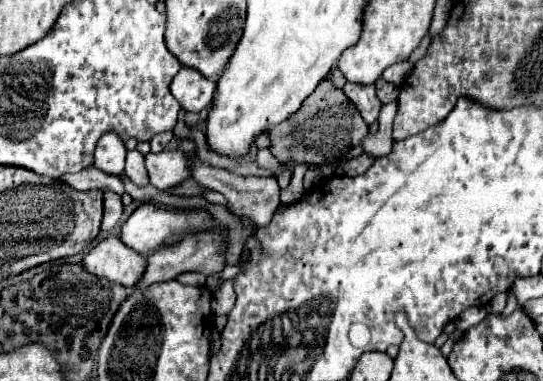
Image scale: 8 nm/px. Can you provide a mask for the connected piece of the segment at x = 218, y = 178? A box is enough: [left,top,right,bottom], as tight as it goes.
[191,153,281,227]

